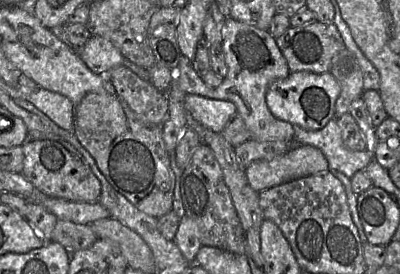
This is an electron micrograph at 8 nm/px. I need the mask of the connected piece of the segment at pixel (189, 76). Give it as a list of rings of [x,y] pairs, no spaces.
[[[225,18],[222,28],[222,48],[228,68],[223,82],[217,87],[204,83],[192,67],[190,61],[181,55],[177,66],[177,82],[186,94],[197,94],[216,100],[227,100],[235,104],[237,113],[243,118],[252,138],[257,141],[290,141],[294,136],[294,127],[287,121],[272,115],[266,103],[266,92],[276,81],[283,80],[291,73],[287,61],[269,31],[252,25]]]

